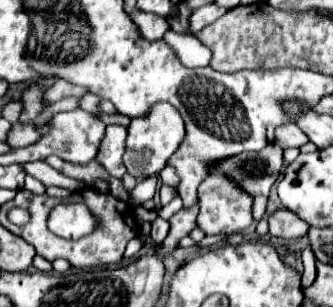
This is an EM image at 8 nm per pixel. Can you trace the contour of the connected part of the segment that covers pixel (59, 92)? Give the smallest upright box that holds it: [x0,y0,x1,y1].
[43,81,87,105]

